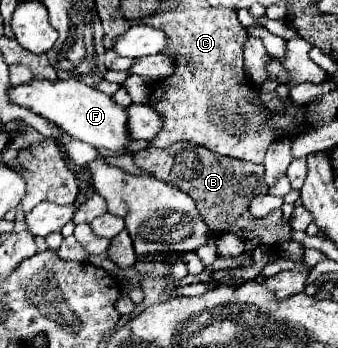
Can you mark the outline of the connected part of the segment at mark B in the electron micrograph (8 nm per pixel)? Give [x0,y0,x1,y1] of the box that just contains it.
[134,146,290,246]

